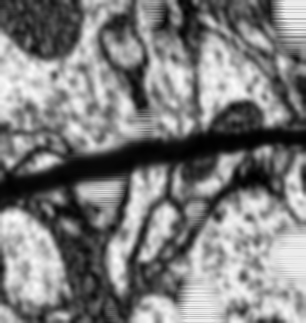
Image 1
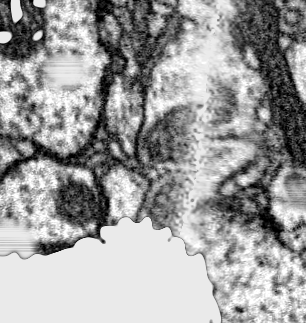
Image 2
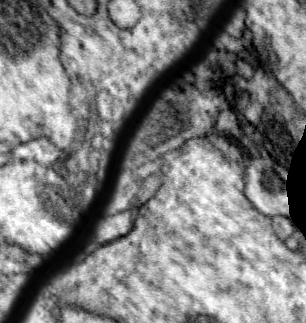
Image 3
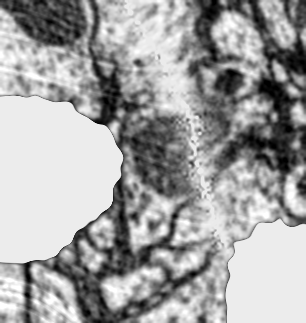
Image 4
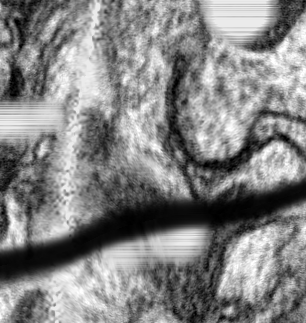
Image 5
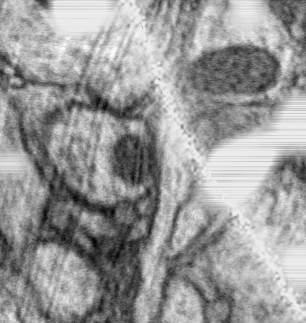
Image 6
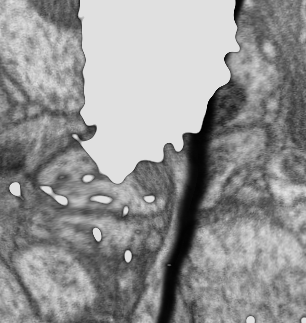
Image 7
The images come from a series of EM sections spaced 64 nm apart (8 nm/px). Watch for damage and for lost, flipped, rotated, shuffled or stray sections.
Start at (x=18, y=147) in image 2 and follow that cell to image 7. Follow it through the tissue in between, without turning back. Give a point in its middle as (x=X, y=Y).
(x=20, y=151)

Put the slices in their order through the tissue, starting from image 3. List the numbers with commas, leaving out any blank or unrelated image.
3, 4, 5, 1, 6, 2, 7

